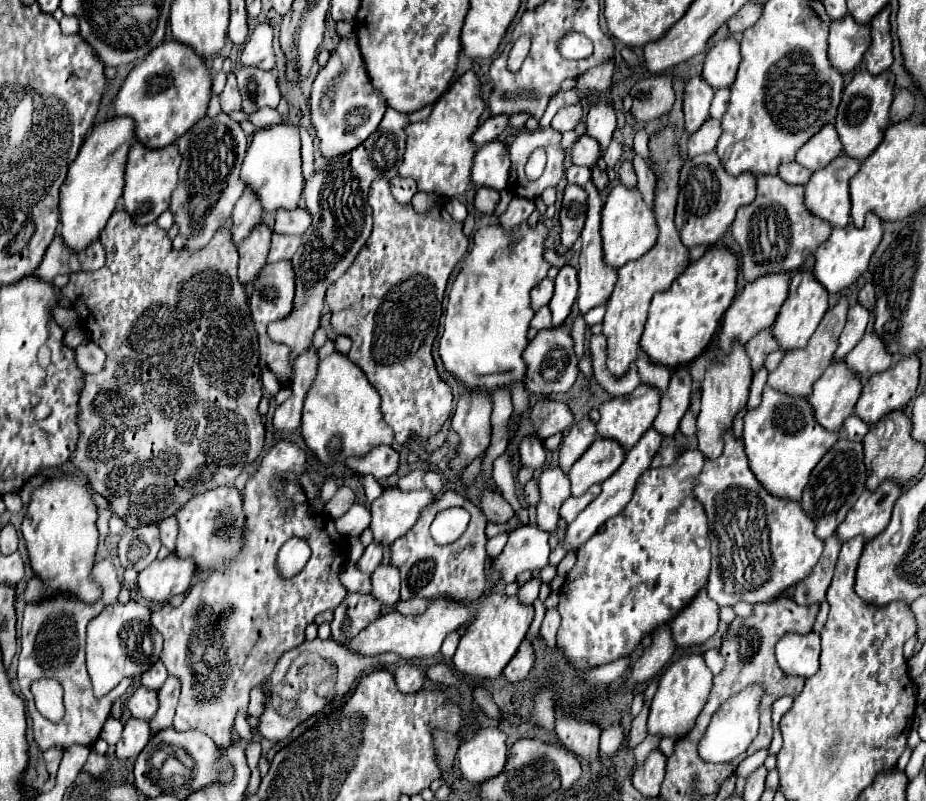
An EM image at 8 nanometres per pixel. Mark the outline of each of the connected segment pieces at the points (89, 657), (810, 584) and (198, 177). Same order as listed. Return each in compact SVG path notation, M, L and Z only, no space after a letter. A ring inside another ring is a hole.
M114 603L110 607L106 607L100 615L96 615L90 623L88 623L88 635L86 635L86 667L94 685L94 693L96 697L104 697L108 691L112 691L122 679L126 677L136 677L142 675L150 665L154 665L158 661L160 649L162 649L162 637L158 633L158 637L154 635L152 627L150 627L150 607L144 603ZM128 623L142 623L148 625L148 631L144 631L142 635L142 645L140 651L134 651L130 655L128 647L122 645L122 631L126 629Z
M836 533L824 541L824 551L822 551L820 561L816 563L812 573L796 585L796 591L794 591L796 603L808 605L808 603L822 603L824 601L826 589L832 581L832 573L834 573L836 557L840 553L840 545L842 545L842 541L838 539Z
M218 113L216 117L200 119L176 141L176 145L182 155L182 165L170 211L174 213L174 223L180 227L180 235L188 237L188 251L196 251L202 249L212 239L214 231L228 221L234 203L246 189L246 183L240 179L240 167L246 155L248 137L236 121L226 113Z

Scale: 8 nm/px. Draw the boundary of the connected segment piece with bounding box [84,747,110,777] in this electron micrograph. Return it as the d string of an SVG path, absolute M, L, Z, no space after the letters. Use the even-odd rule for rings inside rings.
M90 747L90 757L88 757L86 765L84 765L84 771L90 773L90 775L94 775L94 777L98 777L98 775L100 775L102 771L106 771L106 769L110 769L108 759L106 759L104 755L98 755L96 749Z

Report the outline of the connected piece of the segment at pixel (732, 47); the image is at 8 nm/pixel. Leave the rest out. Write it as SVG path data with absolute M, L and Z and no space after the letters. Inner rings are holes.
M736 39L718 41L704 59L702 77L714 87L730 87L734 83L736 71L740 65L740 45Z

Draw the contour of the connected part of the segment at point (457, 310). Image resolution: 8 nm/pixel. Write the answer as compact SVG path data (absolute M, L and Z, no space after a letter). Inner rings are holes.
M526 221L514 229L490 225L472 237L472 249L462 261L446 307L444 333L440 337L440 357L446 371L456 375L468 389L492 391L510 381L524 379L522 351L528 345L526 333L534 317L530 291L552 267L544 259L546 225L530 227Z

